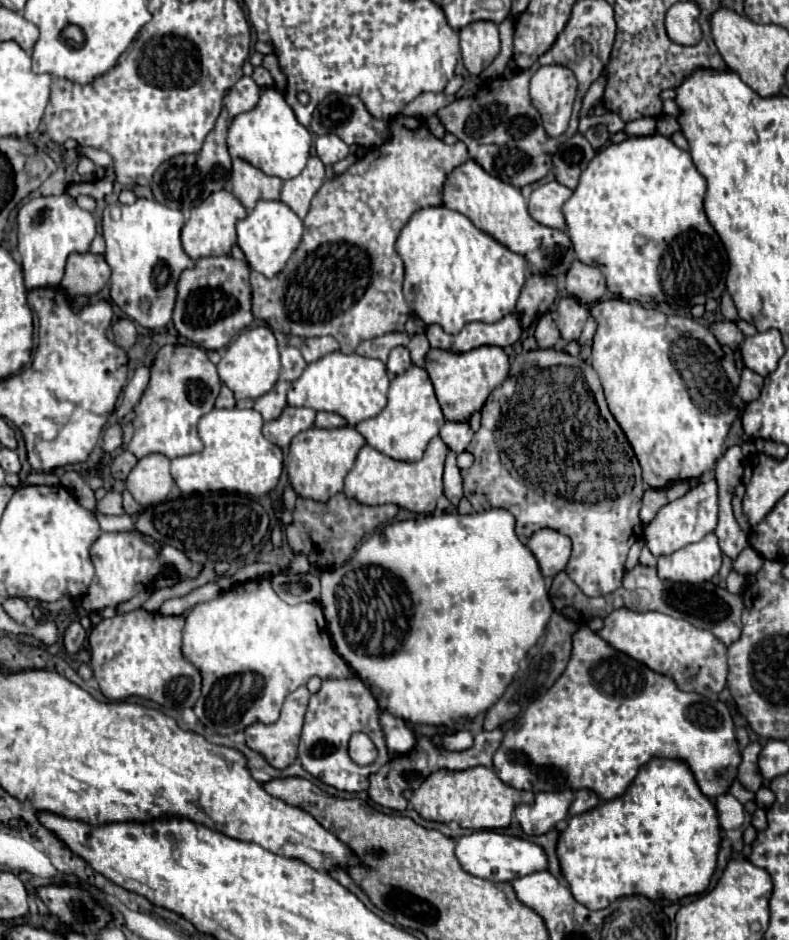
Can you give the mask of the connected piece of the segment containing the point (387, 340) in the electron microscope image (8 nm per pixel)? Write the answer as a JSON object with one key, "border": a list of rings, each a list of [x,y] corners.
{"border":[[[385,333],[381,337],[375,337],[375,339],[369,339],[369,341],[363,341],[357,345],[357,353],[363,355],[363,357],[375,357],[375,359],[381,359],[381,361],[387,361],[389,357],[389,351],[397,345],[407,345],[409,343],[409,335],[407,333]]]}

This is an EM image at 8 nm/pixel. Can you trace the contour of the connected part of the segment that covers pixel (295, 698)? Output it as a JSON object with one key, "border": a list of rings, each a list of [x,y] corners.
{"border":[[[299,687],[295,689],[283,703],[283,709],[281,709],[281,717],[271,723],[271,725],[265,725],[265,723],[253,723],[245,729],[245,743],[249,749],[253,751],[259,751],[269,765],[273,765],[275,769],[285,769],[289,767],[295,757],[297,757],[297,745],[299,745],[299,737],[301,737],[301,727],[303,727],[303,717],[305,717],[305,705],[309,701],[309,691],[307,687]]]}

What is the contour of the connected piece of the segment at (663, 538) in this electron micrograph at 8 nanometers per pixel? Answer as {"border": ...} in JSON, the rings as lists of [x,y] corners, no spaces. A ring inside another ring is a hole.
{"border":[[[709,477],[703,479],[697,487],[693,487],[689,493],[685,493],[681,499],[663,505],[657,511],[655,519],[645,525],[643,541],[651,549],[651,553],[659,557],[665,553],[673,553],[689,543],[701,541],[701,537],[705,537],[705,533],[711,533],[715,525],[717,525],[717,483],[713,481],[713,477]]]}

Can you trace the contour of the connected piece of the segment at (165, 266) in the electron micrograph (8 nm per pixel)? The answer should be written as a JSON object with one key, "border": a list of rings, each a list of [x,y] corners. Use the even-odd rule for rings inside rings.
{"border":[[[137,199],[133,205],[111,203],[102,217],[102,236],[107,243],[105,261],[111,265],[111,301],[141,327],[159,329],[171,321],[177,281],[195,261],[181,247],[181,227],[185,217],[154,199]],[[115,211],[115,215],[113,215]]]}

